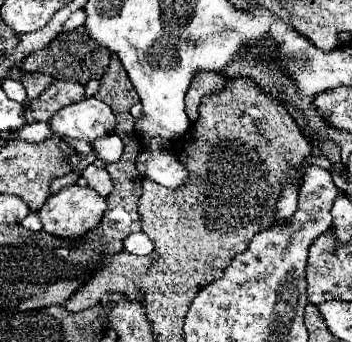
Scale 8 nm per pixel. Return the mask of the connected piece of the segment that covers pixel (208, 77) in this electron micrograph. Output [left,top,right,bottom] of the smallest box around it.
[185,71,225,121]

